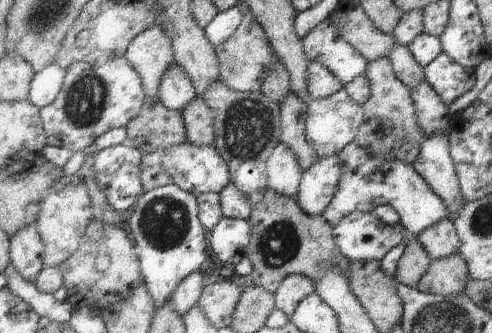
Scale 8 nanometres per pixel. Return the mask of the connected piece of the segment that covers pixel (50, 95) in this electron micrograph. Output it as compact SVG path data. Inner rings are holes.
M56 63L43 68L31 80L28 100L39 110L51 105L62 88L64 77L65 69Z

